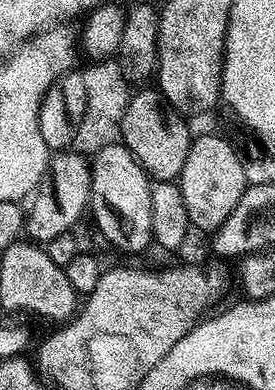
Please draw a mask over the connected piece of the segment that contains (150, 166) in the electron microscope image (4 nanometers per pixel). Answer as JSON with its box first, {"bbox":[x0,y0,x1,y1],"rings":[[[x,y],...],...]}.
{"bbox":[121,87,192,182],"rings":[[[142,87],[133,94],[124,112],[121,133],[121,144],[140,163],[140,167],[155,181],[177,182],[184,171],[184,163],[188,160],[188,147],[192,140],[192,132],[186,126],[187,118],[175,111],[164,99],[164,95],[154,87]]]}

